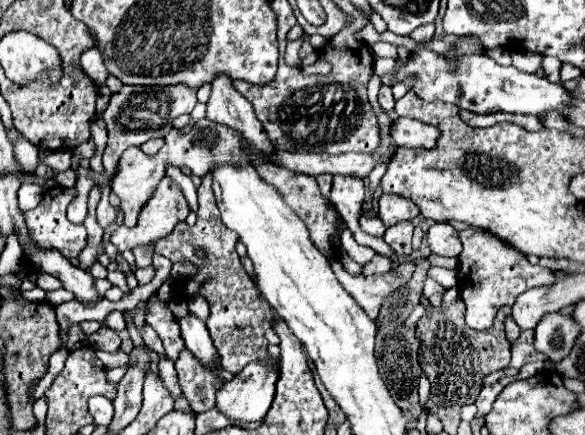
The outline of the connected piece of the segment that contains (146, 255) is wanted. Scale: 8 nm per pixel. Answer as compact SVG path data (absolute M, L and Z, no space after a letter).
M146 244L146 246L136 246L134 250L134 256L136 256L136 260L140 262L140 266L150 266L152 264L152 254L154 254L154 248L152 248L152 244Z

